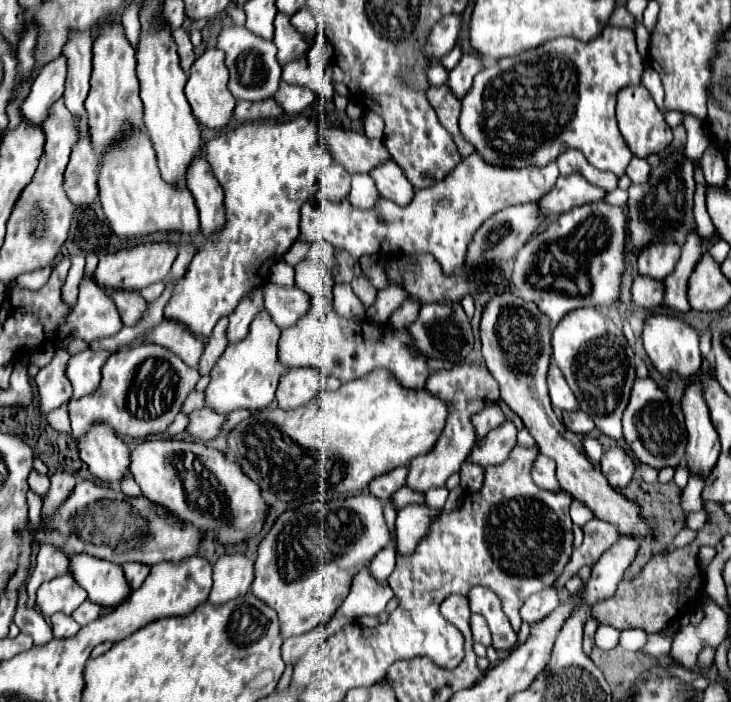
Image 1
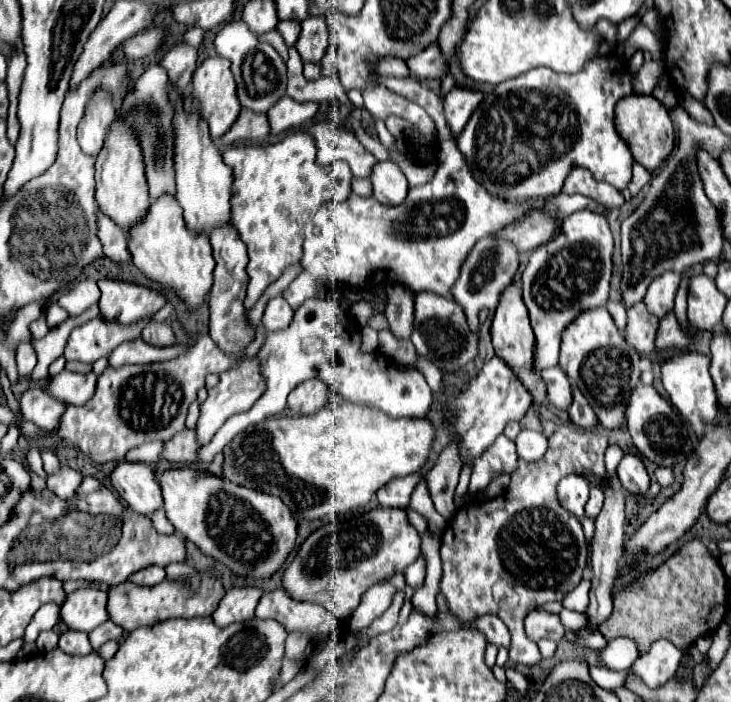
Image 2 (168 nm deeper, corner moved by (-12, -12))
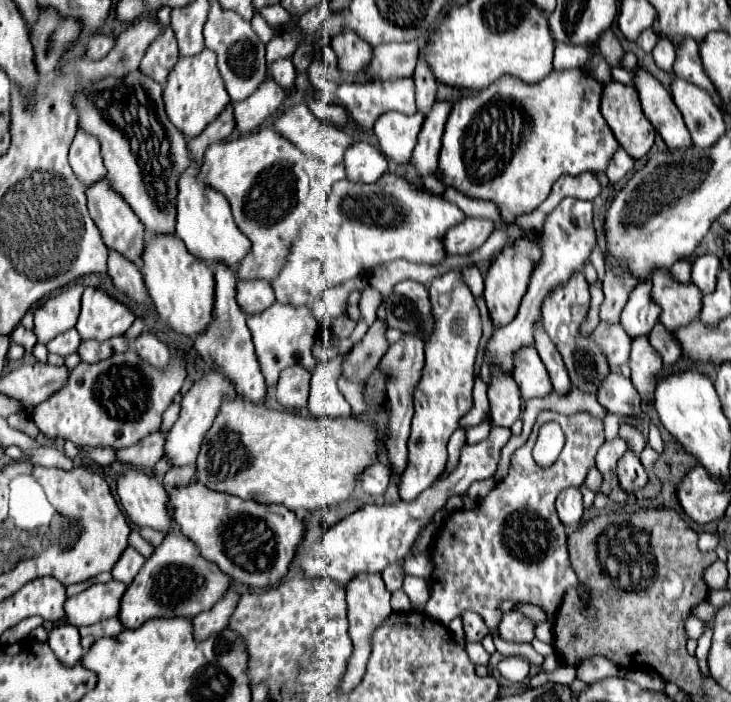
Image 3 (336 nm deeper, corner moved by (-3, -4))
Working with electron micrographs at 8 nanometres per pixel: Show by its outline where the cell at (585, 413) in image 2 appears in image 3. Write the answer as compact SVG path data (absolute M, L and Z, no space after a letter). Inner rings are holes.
M536 325L536 351L538 351L538 355L542 357L542 361L544 361L546 369L548 369L548 375L550 375L554 391L558 395L568 395L572 383L568 379L564 361L562 361L560 353L556 351L556 347L552 345L550 337L544 333L542 325Z

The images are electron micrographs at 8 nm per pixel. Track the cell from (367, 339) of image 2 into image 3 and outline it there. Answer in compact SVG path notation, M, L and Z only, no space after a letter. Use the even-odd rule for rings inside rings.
M348 353L338 355L330 363L320 363L312 373L307 410L313 417L340 417L350 413L350 405L342 399L336 387L336 377L342 373L342 363Z

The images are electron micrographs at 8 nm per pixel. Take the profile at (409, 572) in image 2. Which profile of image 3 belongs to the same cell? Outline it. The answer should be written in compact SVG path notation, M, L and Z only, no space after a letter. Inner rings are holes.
M464 611L460 615L462 623L464 623L464 633L466 633L466 641L482 641L488 635L488 627L484 623L484 619L474 613L474 611Z

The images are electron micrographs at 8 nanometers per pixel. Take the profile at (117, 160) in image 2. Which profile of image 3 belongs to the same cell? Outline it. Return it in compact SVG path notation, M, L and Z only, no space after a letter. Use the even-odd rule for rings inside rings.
M106 177L96 181L96 185L88 187L86 197L88 197L90 217L96 223L96 227L100 229L106 247L122 253L130 261L138 261L142 247L144 247L144 225L140 225L140 219L136 217L136 213L132 213L132 207L128 207L128 203L124 203L124 197L120 197L120 193L114 191L112 183Z

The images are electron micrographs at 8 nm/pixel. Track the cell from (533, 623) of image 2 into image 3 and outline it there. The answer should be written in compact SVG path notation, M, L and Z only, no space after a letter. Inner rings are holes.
M516 609L506 611L500 621L500 637L514 643L524 643L524 641L530 643L536 637L534 629L536 629L536 621Z

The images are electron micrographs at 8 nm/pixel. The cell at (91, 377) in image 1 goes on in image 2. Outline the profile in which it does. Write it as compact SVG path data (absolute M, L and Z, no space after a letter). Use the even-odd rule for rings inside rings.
M65 369L59 375L49 377L49 381L43 385L43 391L65 405L85 405L85 401L93 397L95 383L95 373L71 373Z

